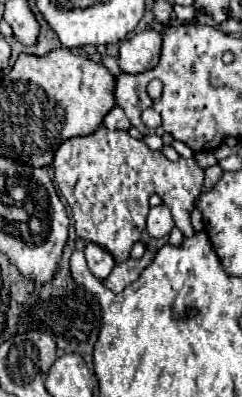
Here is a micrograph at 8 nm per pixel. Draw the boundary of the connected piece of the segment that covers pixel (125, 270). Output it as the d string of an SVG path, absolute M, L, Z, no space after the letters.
M145 251L145 255L137 261L137 259L127 259L123 263L117 263L111 271L111 275L103 281L105 287L109 287L113 293L121 293L127 285L131 285L135 279L139 279L141 271L153 261L155 251Z

